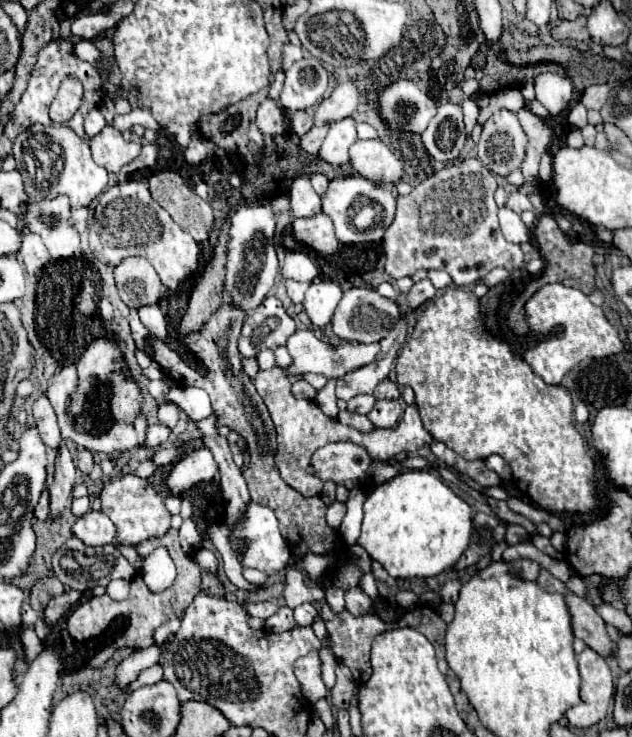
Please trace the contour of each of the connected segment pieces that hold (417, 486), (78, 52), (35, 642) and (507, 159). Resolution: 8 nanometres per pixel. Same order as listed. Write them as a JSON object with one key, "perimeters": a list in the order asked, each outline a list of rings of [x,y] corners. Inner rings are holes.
{"perimeters":[[[[403,471],[393,479],[377,485],[365,499],[363,525],[359,545],[379,561],[395,579],[405,577],[433,577],[453,567],[469,545],[471,537],[471,507],[457,497],[437,475],[431,471]]],[[[85,39],[73,43],[73,49],[71,49],[71,51],[75,51],[75,57],[77,57],[77,59],[89,61],[89,63],[99,63],[101,57],[103,57],[101,51],[99,51],[91,41],[85,41]]],[[[27,627],[21,629],[21,643],[23,643],[23,647],[25,647],[25,655],[27,655],[27,661],[29,661],[29,663],[31,663],[33,657],[43,649],[41,643],[39,643],[39,639],[37,639],[37,635],[35,635],[35,631],[33,631],[33,629],[27,629]]],[[[501,109],[483,125],[481,139],[477,143],[479,159],[495,175],[507,175],[521,167],[525,157],[527,137],[513,111]]]]}

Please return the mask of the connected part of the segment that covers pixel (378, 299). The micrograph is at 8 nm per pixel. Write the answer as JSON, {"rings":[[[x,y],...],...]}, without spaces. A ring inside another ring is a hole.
{"rings":[[[359,287],[359,289],[349,289],[343,293],[343,299],[339,301],[339,307],[335,309],[335,315],[331,319],[331,327],[341,341],[375,343],[389,333],[389,329],[397,323],[399,317],[401,317],[401,309],[397,303],[381,297],[375,289]]]}

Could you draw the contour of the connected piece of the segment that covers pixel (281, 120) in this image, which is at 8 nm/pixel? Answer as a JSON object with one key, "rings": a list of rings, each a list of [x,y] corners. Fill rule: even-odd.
{"rings":[[[265,99],[257,111],[257,127],[263,135],[269,135],[269,137],[277,137],[281,133],[285,133],[285,115],[283,115],[283,109],[271,101],[271,99]]]}

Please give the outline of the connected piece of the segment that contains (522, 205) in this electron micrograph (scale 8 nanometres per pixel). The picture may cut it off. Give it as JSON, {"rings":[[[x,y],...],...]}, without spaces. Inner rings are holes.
{"rings":[[[515,191],[515,193],[511,193],[509,199],[507,199],[507,209],[515,211],[515,213],[523,213],[523,211],[527,211],[527,209],[533,209],[533,205],[531,205],[531,201],[527,199],[527,195]]]}

